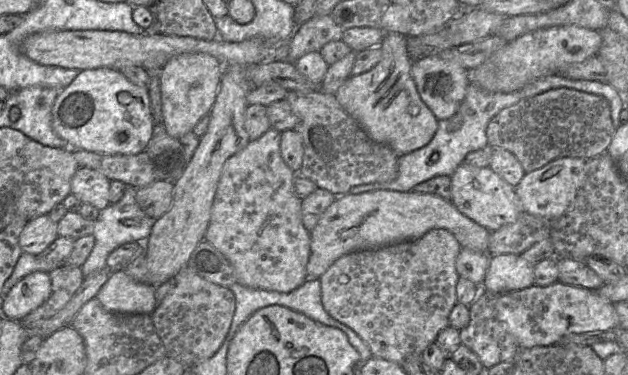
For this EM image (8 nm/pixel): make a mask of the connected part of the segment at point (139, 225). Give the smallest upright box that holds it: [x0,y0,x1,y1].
[81,185,156,277]

